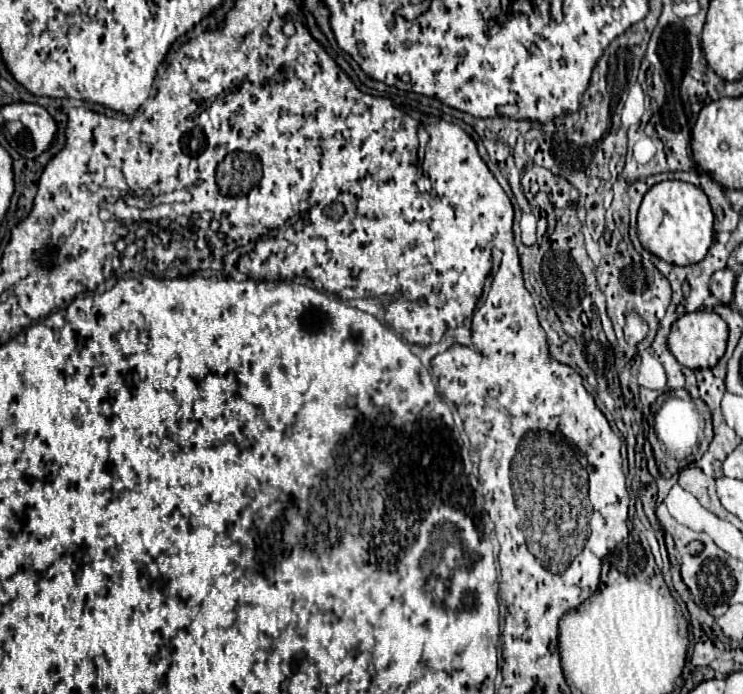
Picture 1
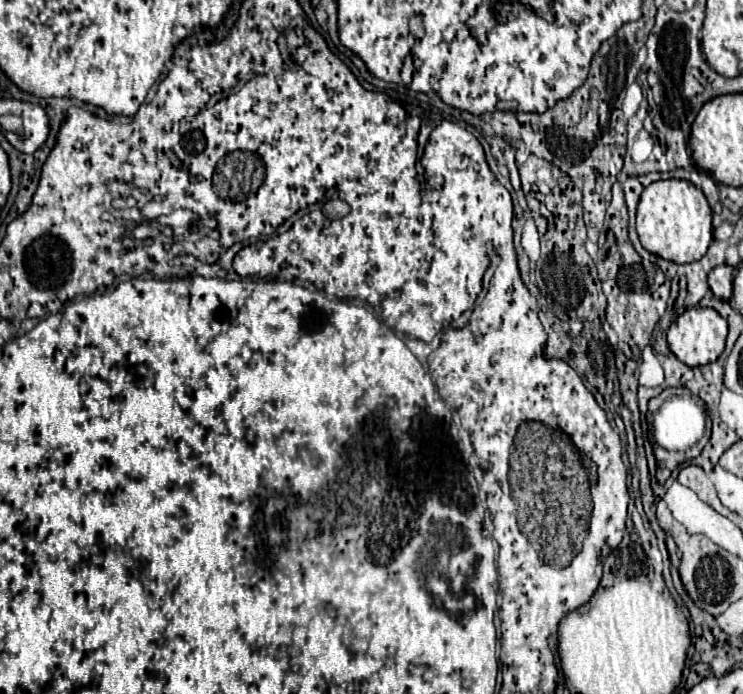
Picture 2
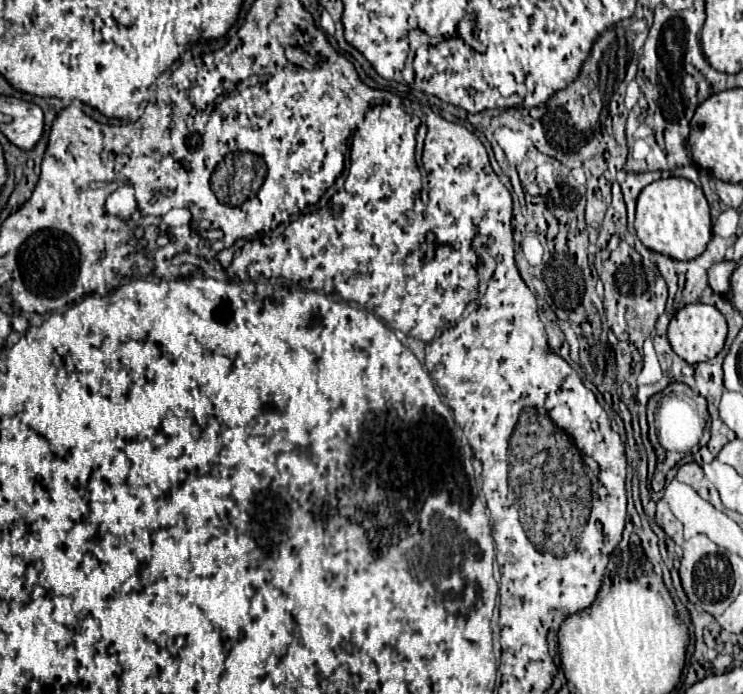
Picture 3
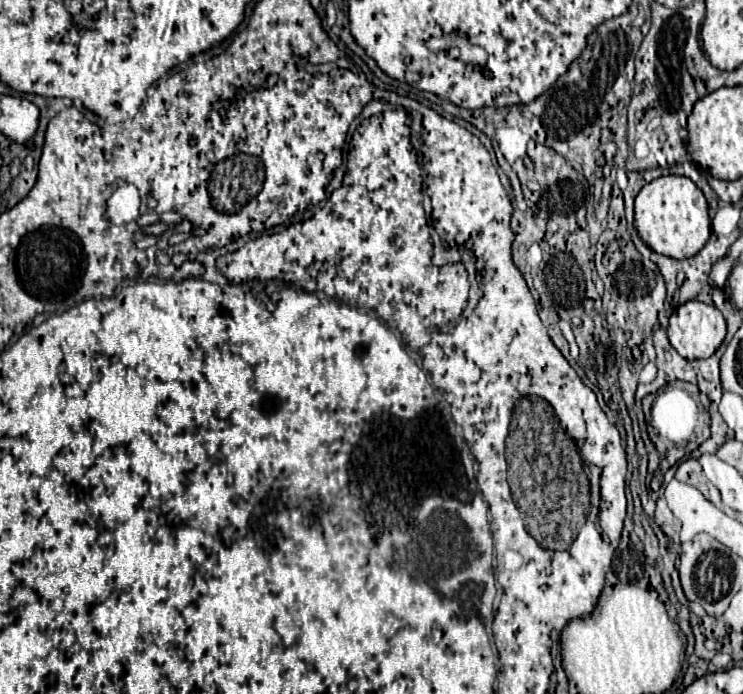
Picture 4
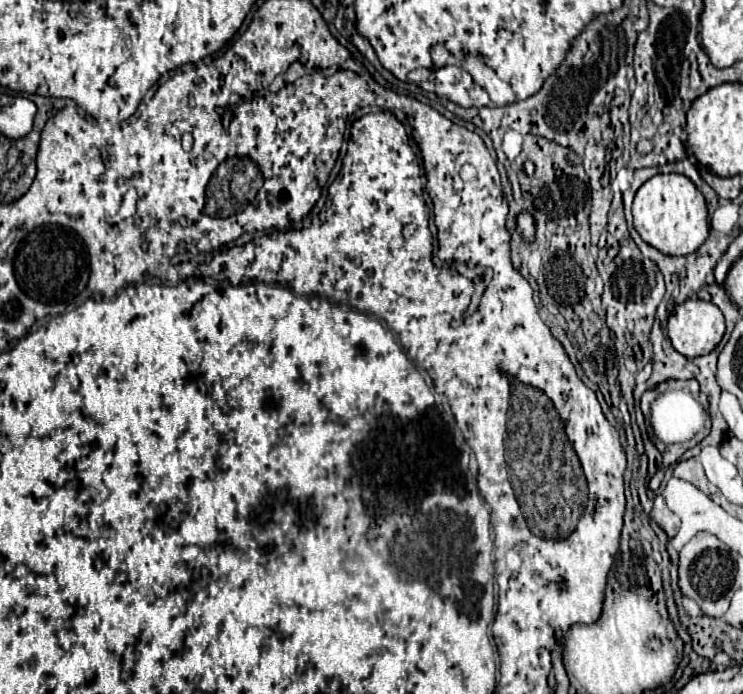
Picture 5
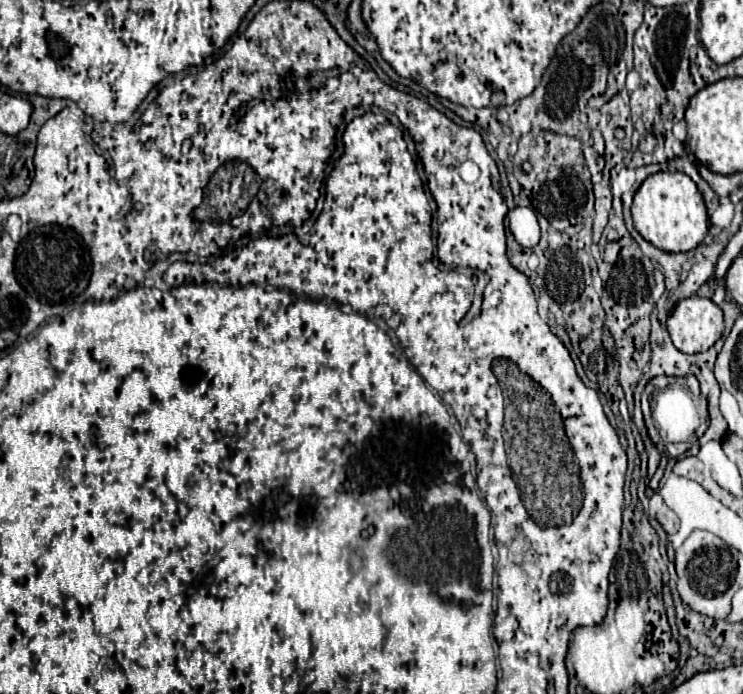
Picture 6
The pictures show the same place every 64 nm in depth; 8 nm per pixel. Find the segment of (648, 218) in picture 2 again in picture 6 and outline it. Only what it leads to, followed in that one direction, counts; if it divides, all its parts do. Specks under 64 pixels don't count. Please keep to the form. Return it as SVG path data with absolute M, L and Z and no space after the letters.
M682 172L650 174L634 194L632 218L642 238L666 252L688 252L696 248L708 232L708 212L702 194Z

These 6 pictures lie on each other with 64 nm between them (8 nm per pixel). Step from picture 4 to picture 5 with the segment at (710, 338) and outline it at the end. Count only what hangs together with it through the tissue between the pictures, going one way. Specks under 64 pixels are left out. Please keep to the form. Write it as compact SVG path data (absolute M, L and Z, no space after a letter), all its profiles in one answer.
M688 298L670 314L666 330L680 354L688 358L704 356L722 340L724 316L712 302Z

